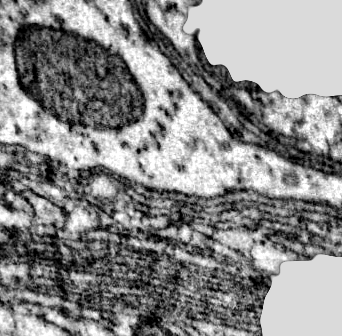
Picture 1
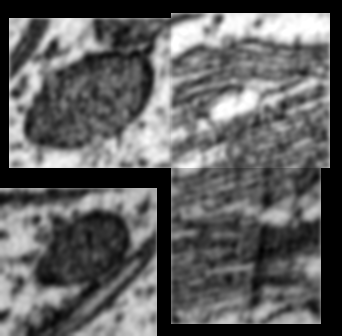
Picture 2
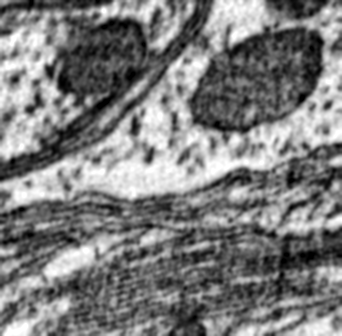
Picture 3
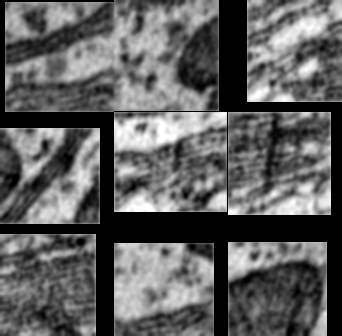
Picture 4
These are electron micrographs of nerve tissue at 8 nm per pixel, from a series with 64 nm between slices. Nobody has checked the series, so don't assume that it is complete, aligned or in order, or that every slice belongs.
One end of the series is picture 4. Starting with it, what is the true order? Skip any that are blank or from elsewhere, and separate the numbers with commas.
4, 1, 3, 2

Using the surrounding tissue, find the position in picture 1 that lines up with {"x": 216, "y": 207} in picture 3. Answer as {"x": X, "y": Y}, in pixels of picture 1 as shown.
{"x": 125, "y": 207}

